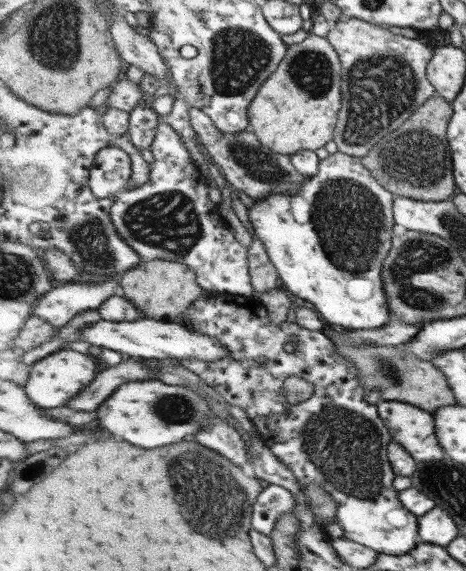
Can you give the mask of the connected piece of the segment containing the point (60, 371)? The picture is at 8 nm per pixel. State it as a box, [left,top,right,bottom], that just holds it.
[25,347,102,408]

